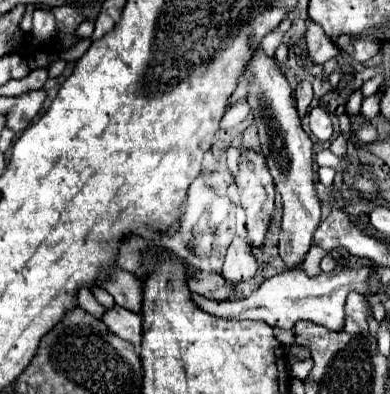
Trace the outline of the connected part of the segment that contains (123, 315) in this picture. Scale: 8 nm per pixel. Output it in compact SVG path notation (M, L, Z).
M115 306L113 310L105 312L103 322L119 338L123 338L123 340L127 340L131 344L141 344L141 336L143 336L143 326L141 324L143 324L143 320L141 320L139 314Z

